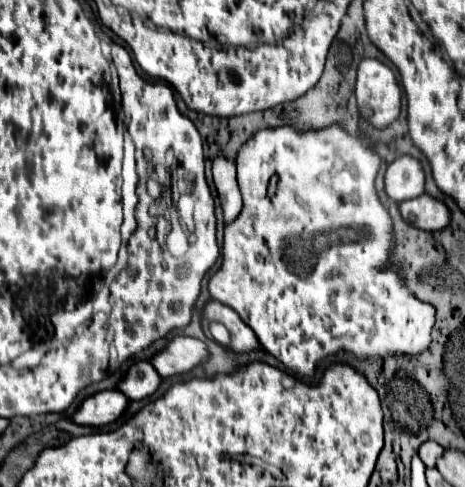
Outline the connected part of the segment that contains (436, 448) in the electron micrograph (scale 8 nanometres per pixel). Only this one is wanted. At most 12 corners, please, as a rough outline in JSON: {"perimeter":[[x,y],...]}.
{"perimeter":[[427,441],[419,449],[419,457],[427,467],[443,455],[439,443]]}

